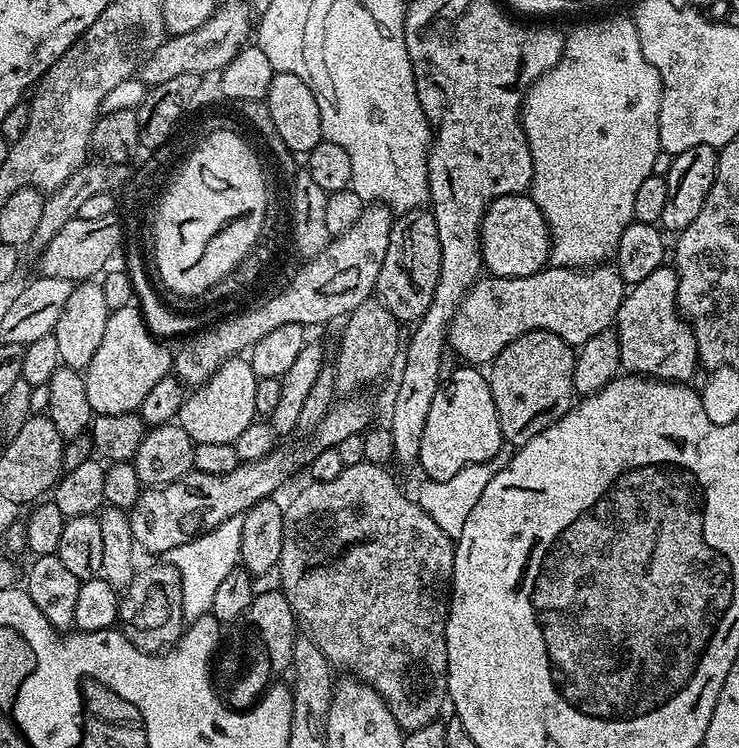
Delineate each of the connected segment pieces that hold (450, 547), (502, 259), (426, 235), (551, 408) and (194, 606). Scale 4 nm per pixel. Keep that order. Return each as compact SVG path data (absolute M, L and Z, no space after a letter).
M361 462L347 465L334 482L312 482L309 488L304 488L284 508L284 529L282 530L282 554L278 565L280 572L279 591L284 593L290 602L292 613L302 625L308 639L312 640L322 650L333 669L345 668L345 673L355 679L370 685L378 695L384 697L390 714L405 732L413 732L427 724L435 724L441 719L440 711L448 700L448 659L446 658L446 622L448 621L448 602L452 586L452 571L454 570L454 554L456 553L453 540L444 533L422 510L411 495L404 496L402 489L396 485L387 467L379 464Z
M513 194L490 202L480 223L480 259L491 275L522 278L534 274L549 263L551 251L552 233L531 195Z
M427 207L409 208L393 219L390 230L390 246L386 246L386 258L374 289L380 303L390 310L395 320L415 322L426 314L438 286L442 270L442 246L438 243L438 226Z
M527 332L492 359L486 375L498 410L500 435L507 443L519 446L530 442L571 410L576 355L577 349L558 334Z
M243 515L226 518L216 528L209 528L200 535L187 540L177 548L171 548L166 554L167 563L173 564L180 575L182 586L182 610L185 621L191 622L199 616L207 616L212 611L214 594L223 579L240 564L240 547L242 546Z

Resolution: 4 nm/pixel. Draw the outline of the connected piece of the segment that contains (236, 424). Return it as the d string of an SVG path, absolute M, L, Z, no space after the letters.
M233 358L218 366L218 370L214 370L205 384L185 395L178 423L182 430L186 430L186 434L190 434L193 445L206 442L236 443L238 434L242 434L242 430L246 430L246 426L257 419L254 410L254 386L257 379L251 359Z

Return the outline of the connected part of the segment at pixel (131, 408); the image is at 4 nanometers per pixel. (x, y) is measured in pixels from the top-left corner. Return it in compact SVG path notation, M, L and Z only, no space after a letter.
M135 303L122 306L122 310L109 312L102 342L82 372L86 382L86 398L93 413L101 416L136 412L142 406L142 398L150 394L150 389L172 372L173 353L170 348L168 352L164 344L167 343L161 342L148 329Z

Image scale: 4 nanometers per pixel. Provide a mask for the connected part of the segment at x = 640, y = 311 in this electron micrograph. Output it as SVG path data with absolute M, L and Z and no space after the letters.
M665 266L625 291L614 325L621 351L620 367L625 373L653 380L670 380L673 384L691 381L700 364L700 355L692 327L680 315L680 308L676 305L679 285L675 267Z

